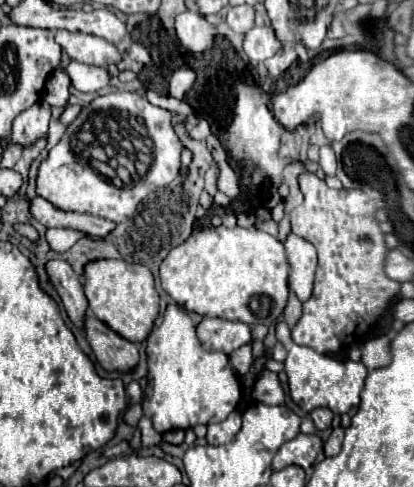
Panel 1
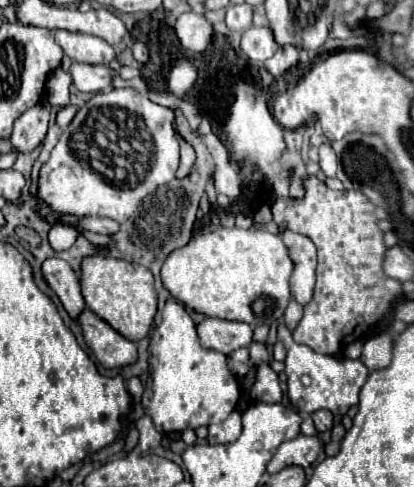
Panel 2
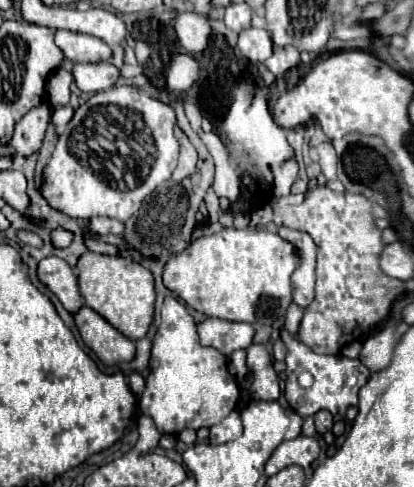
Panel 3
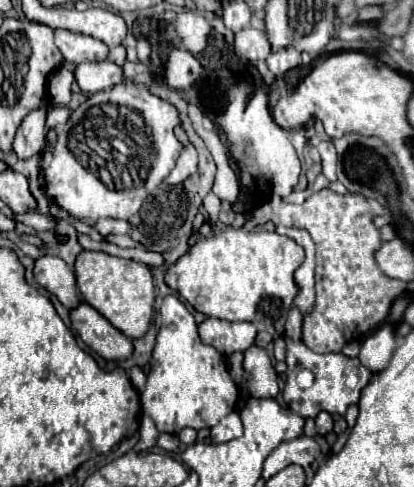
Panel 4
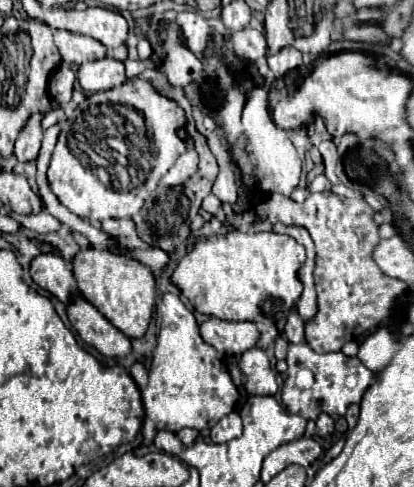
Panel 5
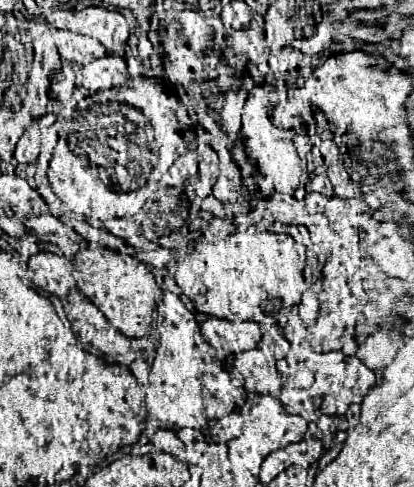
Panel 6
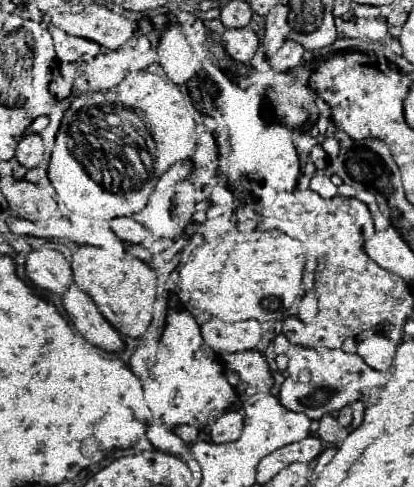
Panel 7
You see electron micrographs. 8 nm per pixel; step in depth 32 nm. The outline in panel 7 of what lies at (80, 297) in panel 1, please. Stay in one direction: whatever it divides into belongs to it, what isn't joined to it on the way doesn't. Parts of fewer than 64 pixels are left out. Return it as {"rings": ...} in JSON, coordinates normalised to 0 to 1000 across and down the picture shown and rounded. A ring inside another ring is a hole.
{"rings":[[[77,513],[58,526],[58,567],[92,591],[145,604],[174,583],[174,554],[164,534],[135,513]]]}

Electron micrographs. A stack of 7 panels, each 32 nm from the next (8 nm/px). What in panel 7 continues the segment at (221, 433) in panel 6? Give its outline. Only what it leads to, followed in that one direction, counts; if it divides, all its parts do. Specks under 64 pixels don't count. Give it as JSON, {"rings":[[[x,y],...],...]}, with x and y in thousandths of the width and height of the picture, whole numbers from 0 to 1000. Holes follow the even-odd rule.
{"rings":[[[541,846],[541,854],[531,854],[522,871],[512,871],[507,895],[522,912],[541,912],[570,903],[580,887],[585,887],[585,854],[575,846]]]}

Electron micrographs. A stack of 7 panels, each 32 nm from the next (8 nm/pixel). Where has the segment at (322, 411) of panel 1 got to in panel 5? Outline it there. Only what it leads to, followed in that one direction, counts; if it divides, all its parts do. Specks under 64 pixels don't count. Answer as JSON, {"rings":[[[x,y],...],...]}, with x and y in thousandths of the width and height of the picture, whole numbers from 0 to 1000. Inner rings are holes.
{"rings":[[[773,850],[763,862],[768,875],[768,895],[783,903],[797,903],[797,895],[807,891],[807,862],[792,850]]]}

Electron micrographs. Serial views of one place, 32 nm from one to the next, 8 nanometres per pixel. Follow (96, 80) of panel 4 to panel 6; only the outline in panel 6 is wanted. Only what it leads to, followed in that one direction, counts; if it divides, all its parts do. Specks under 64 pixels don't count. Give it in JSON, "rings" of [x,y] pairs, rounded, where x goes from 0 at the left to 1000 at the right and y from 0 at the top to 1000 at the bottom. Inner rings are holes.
{"rings":[[[251,111],[198,136],[198,164],[217,189],[290,177],[304,164],[304,131],[280,111]]]}

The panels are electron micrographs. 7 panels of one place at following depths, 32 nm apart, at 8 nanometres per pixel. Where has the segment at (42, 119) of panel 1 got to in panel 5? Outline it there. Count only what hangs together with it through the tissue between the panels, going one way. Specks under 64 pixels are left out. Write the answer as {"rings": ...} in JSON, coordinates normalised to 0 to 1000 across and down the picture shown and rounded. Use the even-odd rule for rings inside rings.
{"rings":[[[82,234],[63,263],[48,271],[39,300],[34,300],[34,320],[43,333],[68,333],[82,329],[97,312],[97,287],[101,287],[101,263],[97,263],[97,234]]]}

